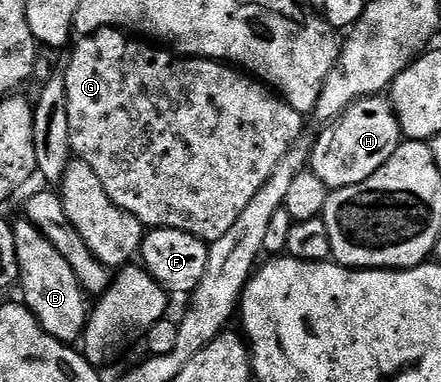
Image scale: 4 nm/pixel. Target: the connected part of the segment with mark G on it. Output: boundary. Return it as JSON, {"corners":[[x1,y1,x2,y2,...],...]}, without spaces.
{"corners":[[104,27,93,35,78,38,72,44,73,56,69,59,69,65,64,66,63,69,66,77,70,149,76,158,87,161,87,165,91,165,91,170,95,173,95,177,99,177,99,182,107,192,107,197,111,197,113,204,131,213,131,217,138,219,146,229,155,227,179,229,183,233,193,235,196,239,204,239,208,244,214,243,219,241,219,237,223,237,223,233,227,233,227,229,231,229,231,225,235,225,236,219,243,214,243,209,247,209,251,197,255,197,255,193,263,189,263,181,271,177,275,165,279,165,279,161,283,161,289,149,302,138,303,116,295,109,291,109,291,105,286,103,280,94,270,90,266,84,224,62,216,59,182,57,172,50,162,49,160,46,152,47,152,45,157,46,116,27]]}

